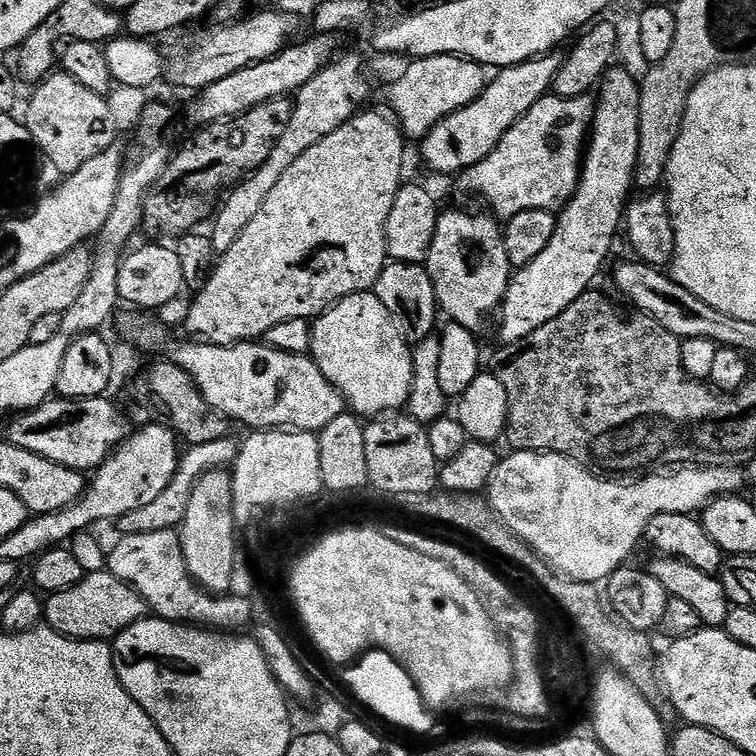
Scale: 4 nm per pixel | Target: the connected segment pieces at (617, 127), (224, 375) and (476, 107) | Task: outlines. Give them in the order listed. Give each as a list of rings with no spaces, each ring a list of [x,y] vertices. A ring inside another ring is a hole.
[[[613,66],[605,72],[604,77],[600,79],[598,91],[595,93],[596,112],[592,116],[592,127],[590,135],[586,140],[584,149],[584,159],[580,166],[580,181],[576,187],[576,193],[572,196],[567,204],[559,209],[556,216],[556,229],[554,230],[554,238],[550,238],[550,246],[546,246],[546,250],[542,250],[542,254],[538,254],[538,258],[534,258],[534,262],[530,262],[525,268],[515,269],[514,275],[508,282],[508,289],[504,295],[504,302],[498,309],[498,320],[500,316],[500,344],[507,346],[509,344],[518,344],[525,340],[530,334],[534,334],[534,330],[538,330],[538,326],[546,326],[546,322],[550,322],[554,318],[558,318],[558,314],[562,314],[562,310],[566,310],[566,306],[570,306],[577,300],[583,292],[589,291],[593,287],[592,284],[596,280],[596,275],[604,268],[604,263],[608,260],[608,255],[612,252],[612,243],[616,240],[616,231],[621,231],[622,221],[626,215],[626,209],[630,203],[630,197],[634,192],[634,181],[636,179],[636,163],[638,162],[638,106],[640,105],[640,86],[637,77],[632,77],[624,68]]]
[[[188,342],[177,350],[175,363],[180,365],[198,386],[214,412],[227,416],[229,421],[241,420],[252,430],[299,430],[320,433],[334,418],[345,415],[344,397],[318,370],[311,355],[286,354],[272,348],[267,342],[241,342],[238,344],[209,344]]]
[[[559,51],[546,56],[536,56],[521,64],[501,68],[496,76],[487,81],[484,93],[470,106],[459,108],[454,114],[442,118],[434,130],[430,130],[419,145],[422,164],[429,173],[455,177],[456,172],[467,173],[475,164],[482,162],[502,142],[504,135],[534,106],[543,96],[552,92],[552,83],[562,66],[564,56]]]

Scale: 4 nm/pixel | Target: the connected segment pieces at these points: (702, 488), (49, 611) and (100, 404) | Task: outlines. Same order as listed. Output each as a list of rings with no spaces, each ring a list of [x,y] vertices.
[[[515,450],[507,453],[509,456],[499,461],[492,475],[492,481],[488,483],[486,489],[486,499],[492,505],[492,509],[496,511],[496,517],[509,528],[514,534],[518,534],[518,538],[525,540],[537,554],[550,565],[551,568],[561,572],[563,576],[568,576],[571,580],[577,580],[583,584],[599,585],[601,582],[607,581],[608,577],[613,576],[619,568],[625,567],[629,563],[628,555],[635,550],[639,544],[645,539],[648,527],[650,526],[650,518],[658,518],[658,514],[693,514],[703,513],[704,509],[712,503],[713,500],[722,496],[734,496],[741,491],[740,487],[745,487],[746,476],[739,467],[731,468],[713,468],[711,466],[680,466],[675,469],[673,476],[656,476],[660,474],[648,474],[643,478],[636,478],[633,484],[619,484],[619,479],[605,478],[603,475],[597,474],[595,471],[589,470],[582,464],[576,464],[570,458],[566,458],[562,454],[554,454],[553,452],[518,452]]]
[[[107,570],[89,571],[82,578],[82,582],[78,582],[78,586],[70,586],[70,590],[51,593],[43,601],[43,605],[43,623],[58,634],[75,640],[105,642],[115,640],[118,633],[126,630],[134,622],[145,619],[150,612],[148,603],[130,585]]]
[[[107,395],[85,400],[49,398],[37,408],[19,413],[7,425],[6,438],[14,446],[30,450],[30,454],[42,454],[42,458],[50,458],[50,462],[58,462],[75,472],[91,473],[108,459],[110,450],[123,444],[130,435],[123,410],[108,399]]]

